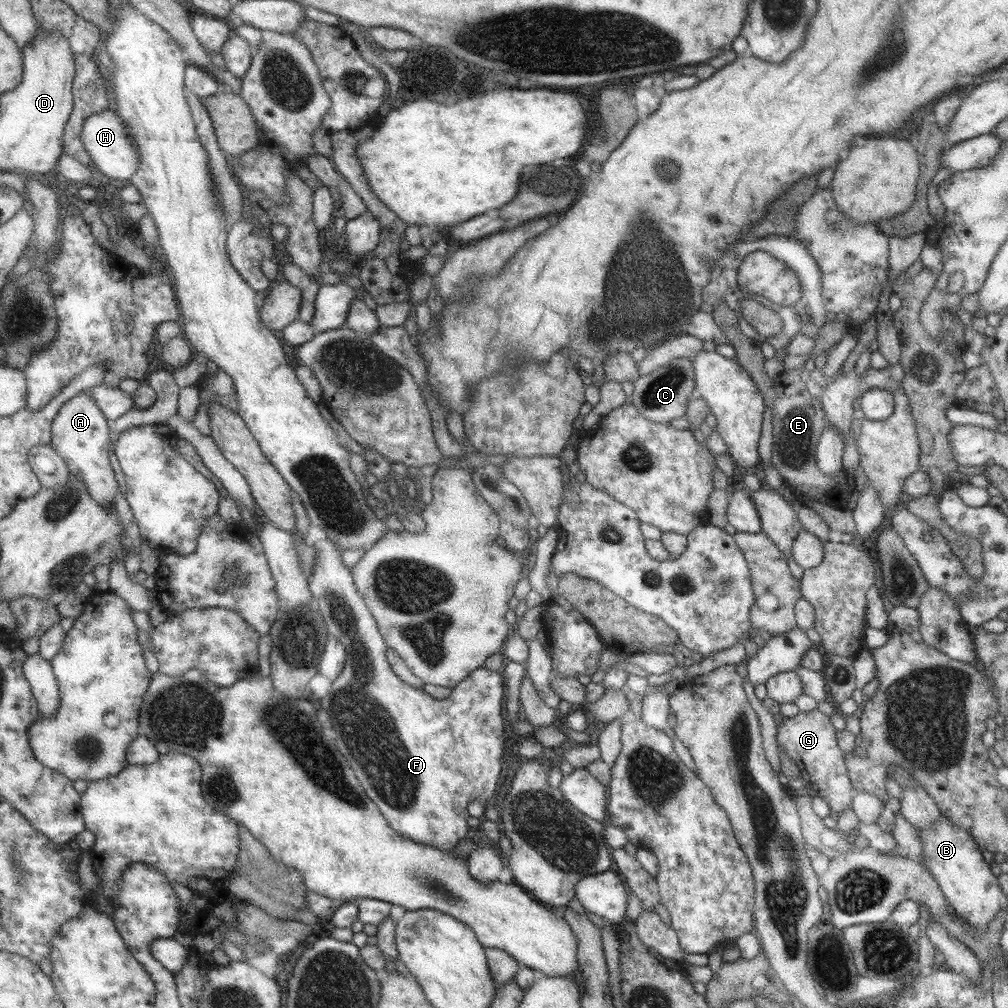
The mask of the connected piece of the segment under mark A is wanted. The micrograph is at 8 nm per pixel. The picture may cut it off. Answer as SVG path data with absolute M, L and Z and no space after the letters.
M87 391L82 392L79 396L75 396L71 400L62 406L59 416L54 420L52 424L52 447L65 459L65 462L69 465L70 474L75 475L79 480L87 485L90 495L103 506L107 508L114 508L116 506L116 496L120 493L121 486L119 486L119 480L115 476L115 470L111 466L111 446L112 430L109 424L109 420L102 408L99 408L97 401Z

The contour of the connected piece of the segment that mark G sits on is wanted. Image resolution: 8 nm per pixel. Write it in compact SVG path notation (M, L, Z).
M815 709L810 712L798 712L791 718L783 717L781 724L776 726L776 732L778 748L800 766L813 794L826 801L831 815L834 817L837 813L847 811L856 791L852 790L846 773L845 754L837 747L837 731L830 722L829 712Z

